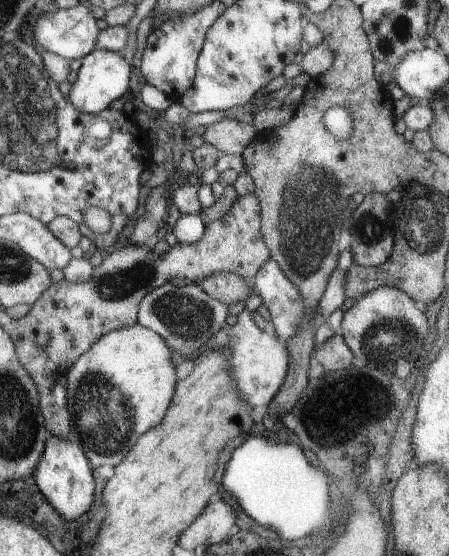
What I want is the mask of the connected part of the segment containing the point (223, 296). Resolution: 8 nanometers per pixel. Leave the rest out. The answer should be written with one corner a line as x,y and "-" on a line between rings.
213,272
206,276
204,280
200,280
197,284
212,298
231,304
236,302
245,302
250,292
251,279
244,280
237,274
229,272

